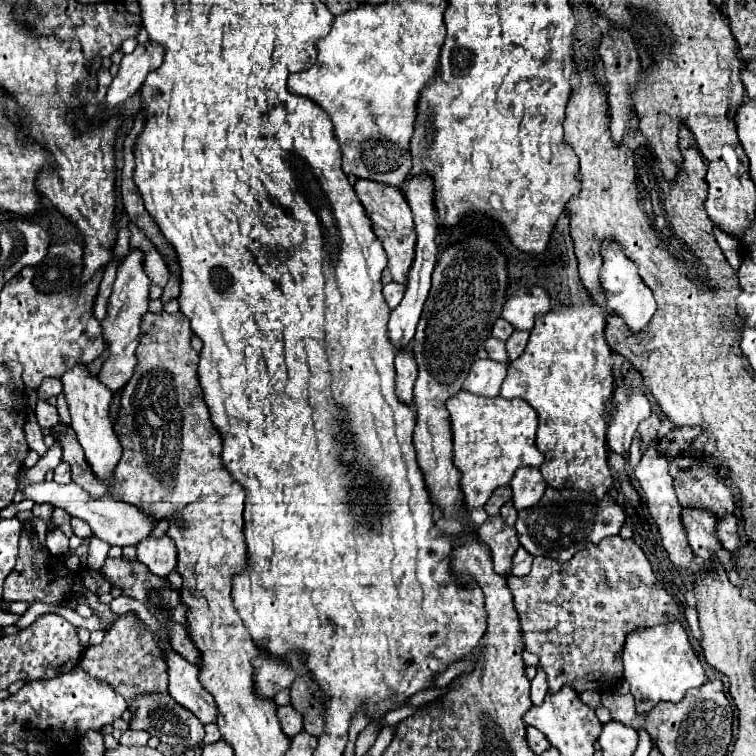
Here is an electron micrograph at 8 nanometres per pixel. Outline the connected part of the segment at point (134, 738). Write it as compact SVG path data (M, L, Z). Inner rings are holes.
M128 728L128 730L122 734L120 744L128 744L128 746L144 746L144 744L148 742L148 738L150 738L150 736L146 736L146 732Z

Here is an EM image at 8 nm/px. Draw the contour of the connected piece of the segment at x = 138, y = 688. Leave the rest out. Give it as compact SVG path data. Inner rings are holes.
M126 612L116 618L100 646L88 646L82 654L80 666L100 682L106 682L126 702L146 696L168 692L168 664L164 648L154 640L154 632L138 618L136 612Z

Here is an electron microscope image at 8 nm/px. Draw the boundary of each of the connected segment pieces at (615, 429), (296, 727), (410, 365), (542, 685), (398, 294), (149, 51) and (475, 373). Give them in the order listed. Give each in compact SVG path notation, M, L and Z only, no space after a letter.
M634 390L626 402L618 402L614 418L608 424L608 434L606 434L608 448L616 454L626 454L638 424L648 416L650 416L650 402L638 390Z
M286 704L286 706L280 706L278 708L278 718L280 718L280 724L282 724L282 730L286 736L294 736L296 732L302 730L302 714L292 706L292 704Z
M408 350L398 352L394 366L396 366L396 396L400 398L400 402L404 400L404 404L410 406L412 404L412 388L414 388L416 376L418 376L418 368L416 368L412 352L408 352Z
M538 668L538 674L536 674L536 676L534 676L534 680L532 680L532 702L534 702L534 704L544 702L546 694L548 694L546 676L544 676L544 672Z
M390 282L388 286L384 286L384 300L386 300L390 310L394 310L402 298L404 298L404 286L402 284Z
M158 44L136 46L132 54L122 56L118 76L112 80L106 94L106 108L114 108L130 96L134 96L140 90L140 84L146 80L146 76L162 64L162 56L164 50L160 50Z
M490 358L476 360L468 372L468 378L464 380L464 390L478 394L478 396L498 396L500 384L506 376L506 364L494 362Z

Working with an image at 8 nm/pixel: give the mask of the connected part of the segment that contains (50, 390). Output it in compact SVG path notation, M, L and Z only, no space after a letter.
M44 378L40 388L38 388L38 396L42 400L50 398L50 396L58 396L62 392L62 382L58 378Z

